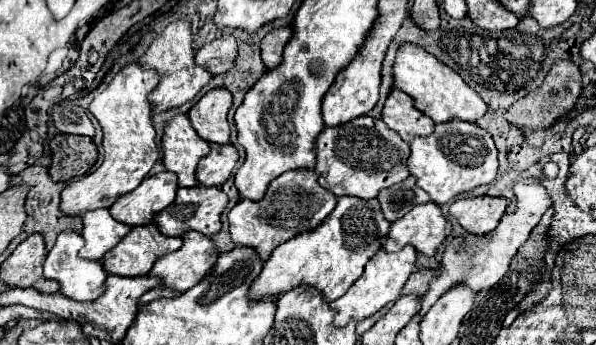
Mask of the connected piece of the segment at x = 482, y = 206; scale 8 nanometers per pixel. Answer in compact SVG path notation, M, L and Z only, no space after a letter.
M461 197L449 207L449 213L461 223L465 231L485 235L499 225L509 203L511 201L505 197Z

